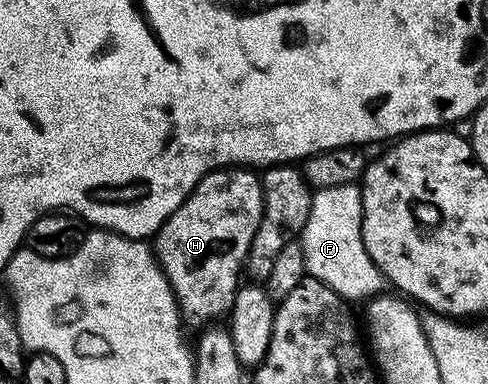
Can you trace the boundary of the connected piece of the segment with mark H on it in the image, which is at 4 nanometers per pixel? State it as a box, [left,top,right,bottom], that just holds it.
[154,168,262,328]

